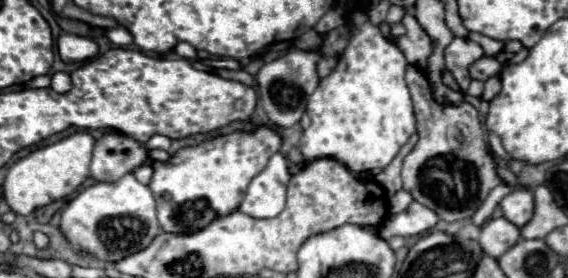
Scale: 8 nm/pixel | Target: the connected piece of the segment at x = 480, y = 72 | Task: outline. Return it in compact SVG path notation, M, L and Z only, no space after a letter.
M483 56L481 60L477 60L471 68L469 68L469 74L473 80L481 80L481 82L487 82L489 78L493 76L499 76L503 64L497 60L497 58L489 58L489 56Z

